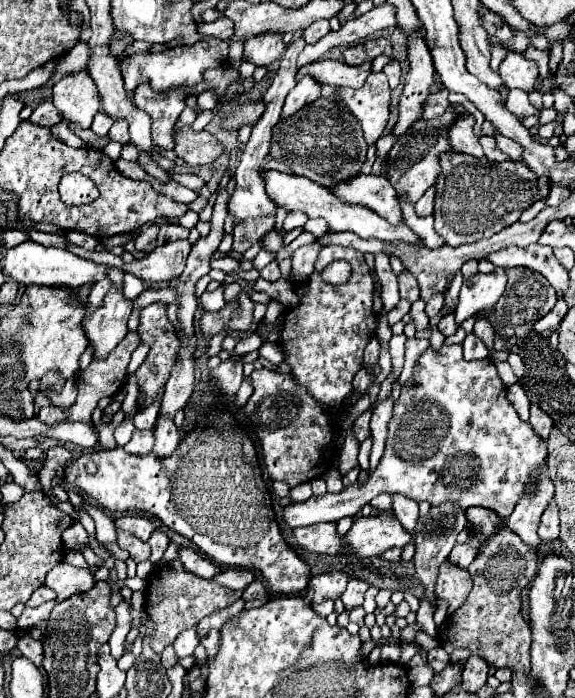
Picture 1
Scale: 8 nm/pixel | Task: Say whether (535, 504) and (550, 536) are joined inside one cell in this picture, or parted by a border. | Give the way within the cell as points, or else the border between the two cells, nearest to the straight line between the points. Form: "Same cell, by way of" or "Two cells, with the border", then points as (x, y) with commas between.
Two cells, with the border (541, 542), (540, 537), (537, 533), (538, 524), (540, 523), (542, 514), (547, 510), (550, 500), (553, 499)

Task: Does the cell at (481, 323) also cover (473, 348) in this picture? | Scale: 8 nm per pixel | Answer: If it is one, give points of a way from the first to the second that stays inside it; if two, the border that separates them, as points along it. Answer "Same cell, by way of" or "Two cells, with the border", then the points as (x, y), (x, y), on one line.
Two cells, with the border (474, 333), (478, 338), (480, 338), (480, 340), (482, 340), (484, 344), (486, 344), (490, 353), (490, 357)

